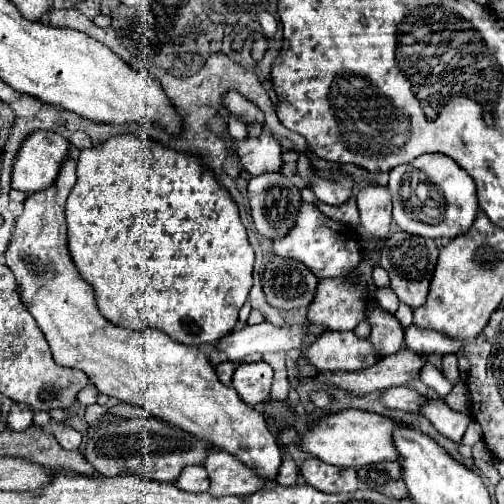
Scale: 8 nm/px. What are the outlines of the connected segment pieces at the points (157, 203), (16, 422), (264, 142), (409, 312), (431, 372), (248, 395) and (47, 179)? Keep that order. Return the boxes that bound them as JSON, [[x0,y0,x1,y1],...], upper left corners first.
[[65,133,253,345],[7,403,33,431],[237,133,281,175],[395,303,413,327],[419,362,453,400],[233,363,273,405],[11,131,71,193]]

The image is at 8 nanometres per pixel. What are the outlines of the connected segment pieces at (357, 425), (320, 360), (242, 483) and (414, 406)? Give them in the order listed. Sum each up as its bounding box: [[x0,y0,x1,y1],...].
[[301,409,407,467],[303,331,377,371],[203,449,265,497],[379,385,421,413]]

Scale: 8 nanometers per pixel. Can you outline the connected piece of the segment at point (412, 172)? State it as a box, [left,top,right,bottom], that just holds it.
[389,155,477,241]

